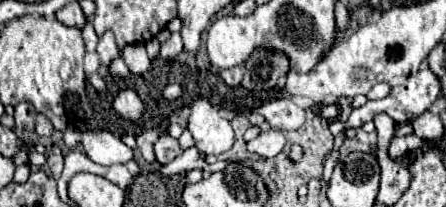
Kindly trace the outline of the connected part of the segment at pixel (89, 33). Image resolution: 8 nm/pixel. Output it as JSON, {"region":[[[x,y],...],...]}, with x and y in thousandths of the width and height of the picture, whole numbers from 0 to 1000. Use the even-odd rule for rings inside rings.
{"region":[[[195,106],[191,135],[186,135],[186,193],[191,193],[191,232],[195,232],[200,251],[209,251],[213,222],[217,222],[217,193],[222,193],[222,184],[217,184],[217,164],[213,164],[204,106]]]}

